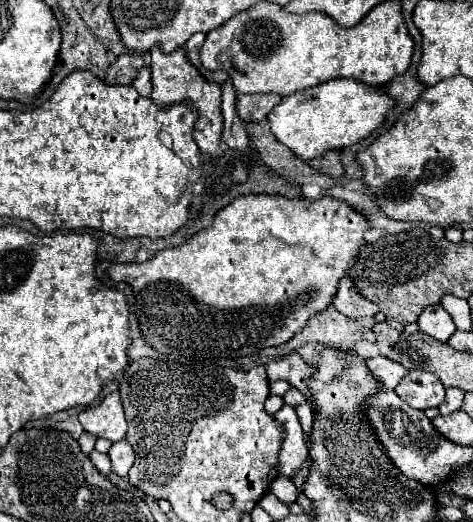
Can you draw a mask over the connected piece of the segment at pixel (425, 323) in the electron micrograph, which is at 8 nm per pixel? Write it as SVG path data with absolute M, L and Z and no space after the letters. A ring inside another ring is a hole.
M441 304L435 306L427 306L427 310L423 310L423 314L417 320L419 330L429 334L435 340L447 342L451 338L451 334L457 330L453 318L447 314L447 310Z

